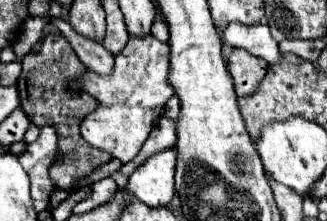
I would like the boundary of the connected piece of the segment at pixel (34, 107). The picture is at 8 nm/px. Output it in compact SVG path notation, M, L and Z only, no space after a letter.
M48 34L42 40L42 50L38 54L30 52L22 60L22 74L18 78L18 92L20 92L20 106L36 126L56 126L58 130L58 160L50 166L50 178L52 182L68 190L72 182L80 180L82 176L90 174L96 166L102 166L110 160L110 156L98 148L92 148L82 136L80 136L80 122L86 114L90 114L96 108L96 100L88 96L84 90L74 92L72 82L80 80L84 76L86 68L78 60L76 52L68 44L68 40L62 34Z

